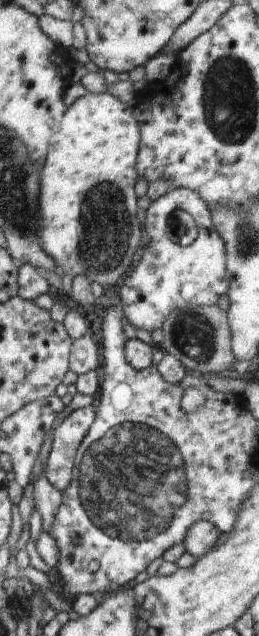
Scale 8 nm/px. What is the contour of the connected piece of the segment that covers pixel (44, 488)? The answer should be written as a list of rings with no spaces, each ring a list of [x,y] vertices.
[[[42,475],[32,483],[34,489],[35,509],[42,517],[42,530],[50,533],[50,527],[54,523],[54,515],[62,503],[62,492],[50,485],[50,481]]]

